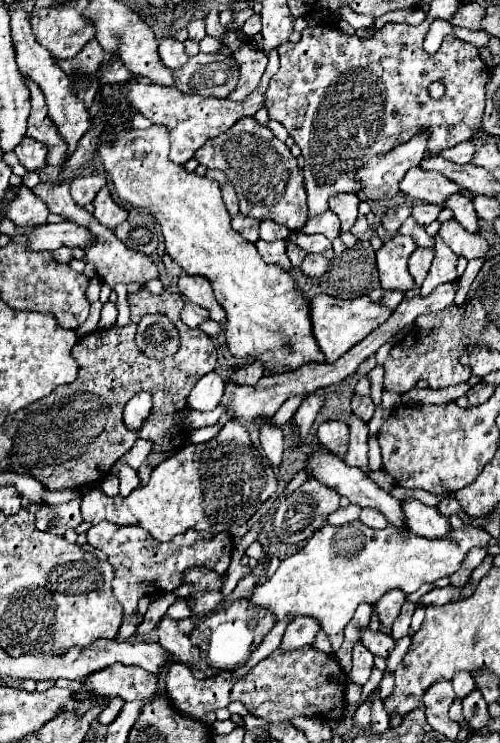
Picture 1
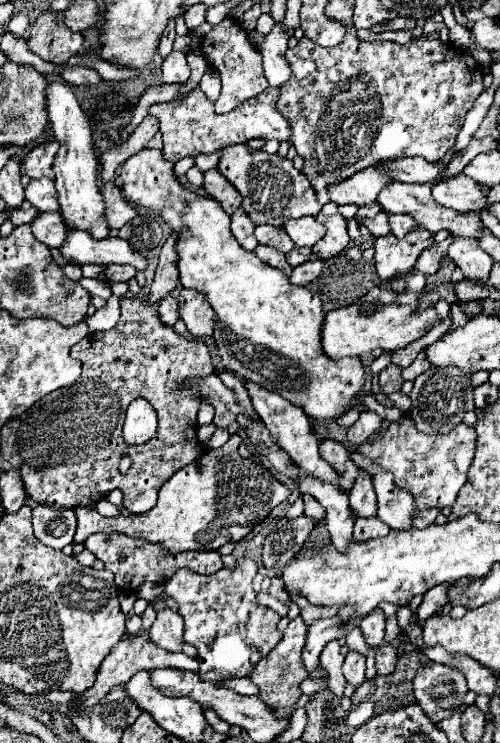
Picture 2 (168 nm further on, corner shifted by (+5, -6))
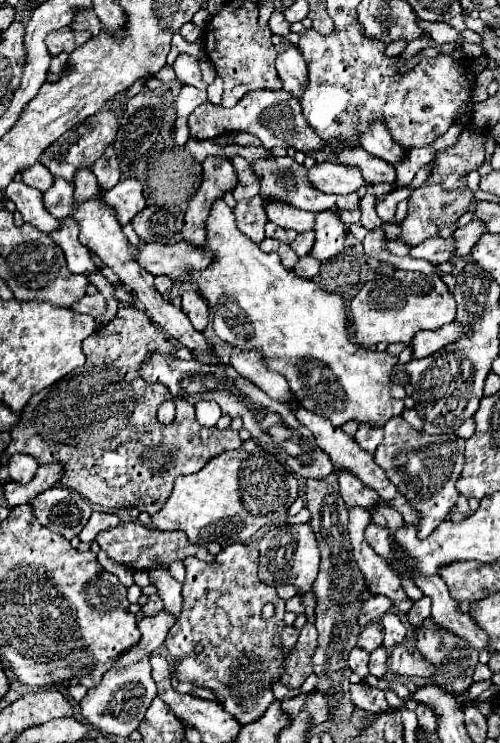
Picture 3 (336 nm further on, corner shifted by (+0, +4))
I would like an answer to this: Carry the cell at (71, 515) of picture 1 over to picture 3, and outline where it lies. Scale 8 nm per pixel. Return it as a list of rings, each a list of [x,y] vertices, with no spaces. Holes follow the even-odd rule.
[[[64,486],[44,490],[44,494],[38,494],[30,506],[44,526],[60,532],[68,540],[82,532],[92,514],[92,506],[80,494]]]

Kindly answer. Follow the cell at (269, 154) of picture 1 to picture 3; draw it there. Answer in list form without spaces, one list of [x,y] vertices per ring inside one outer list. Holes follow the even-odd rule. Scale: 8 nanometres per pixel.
[[[280,156],[280,158],[266,158],[266,160],[258,160],[256,164],[252,164],[252,168],[256,170],[256,174],[260,174],[262,186],[260,186],[260,196],[262,198],[274,198],[274,200],[282,200],[288,202],[296,208],[308,210],[308,212],[324,212],[324,210],[332,210],[336,206],[336,196],[332,194],[324,194],[320,190],[316,190],[310,182],[308,182],[308,172],[304,166],[296,164],[294,158],[290,156]]]

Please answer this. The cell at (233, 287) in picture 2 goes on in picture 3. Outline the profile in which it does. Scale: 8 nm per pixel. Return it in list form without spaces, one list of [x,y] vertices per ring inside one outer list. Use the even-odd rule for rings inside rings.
[[[224,200],[214,202],[206,222],[206,230],[208,236],[204,248],[212,250],[216,258],[210,268],[192,272],[192,280],[198,284],[200,294],[212,310],[214,332],[224,342],[242,350],[260,348],[264,360],[268,362],[268,368],[288,380],[288,386],[292,394],[300,398],[300,404],[306,410],[322,414],[336,428],[344,426],[350,420],[380,428],[390,418],[402,414],[404,402],[390,394],[390,378],[394,366],[398,364],[398,356],[356,346],[352,338],[348,338],[348,310],[340,296],[324,292],[316,282],[300,278],[292,274],[292,270],[286,270],[276,252],[262,252],[256,242],[252,242],[236,228],[234,214]]]

